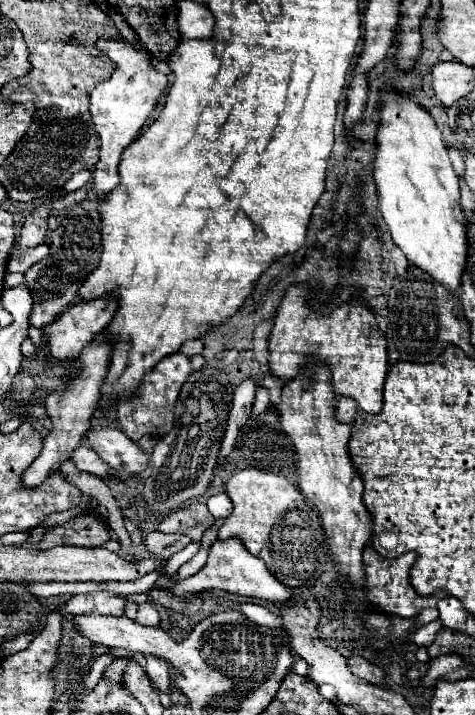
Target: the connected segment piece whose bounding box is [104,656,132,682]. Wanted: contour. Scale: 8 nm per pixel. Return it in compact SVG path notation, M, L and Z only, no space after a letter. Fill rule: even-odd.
M124 656L124 658L116 658L116 660L106 668L104 676L110 678L110 680L114 680L114 682L120 682L120 680L122 680L122 672L126 670L126 664L128 664L130 660L132 660L132 658L128 658L128 656Z

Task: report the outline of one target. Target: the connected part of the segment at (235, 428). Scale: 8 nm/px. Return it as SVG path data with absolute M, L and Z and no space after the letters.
M246 378L246 380L242 380L242 384L236 386L236 390L234 390L234 402L232 402L232 412L230 412L228 426L226 426L226 436L222 440L220 458L226 458L232 452L240 428L244 426L244 422L252 414L254 394L256 394L256 380L254 378Z

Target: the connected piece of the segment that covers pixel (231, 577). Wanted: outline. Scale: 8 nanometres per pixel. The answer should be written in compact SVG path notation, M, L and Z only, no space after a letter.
M234 538L234 540L214 540L212 546L208 548L208 562L198 574L186 578L184 582L176 582L176 584L172 580L168 580L164 584L164 588L172 590L174 596L180 596L180 598L218 588L218 590L226 590L226 592L232 592L232 594L270 600L274 604L286 604L286 602L292 600L290 588L286 588L282 582L274 580L274 576L270 576L270 572L266 570L266 564L260 558L246 552L246 546L238 538Z

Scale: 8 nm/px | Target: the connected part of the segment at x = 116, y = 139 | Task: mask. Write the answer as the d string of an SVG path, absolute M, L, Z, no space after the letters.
M100 38L96 46L104 50L106 56L116 64L110 80L98 84L90 94L90 116L100 136L100 158L94 166L92 182L98 196L106 196L120 182L120 174L118 174L120 152L140 134L142 126L152 116L158 100L164 96L162 90L168 90L168 76L158 72L150 64L150 60L126 40Z

